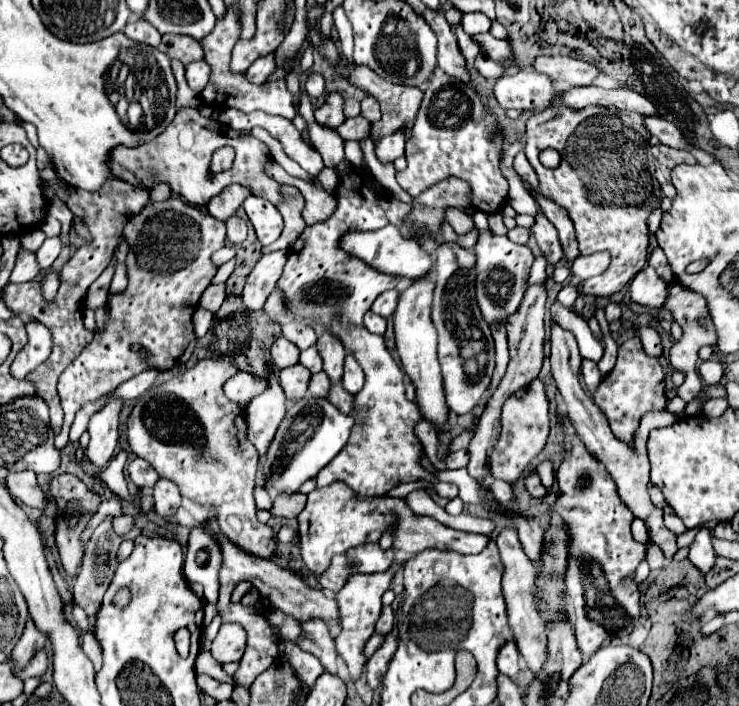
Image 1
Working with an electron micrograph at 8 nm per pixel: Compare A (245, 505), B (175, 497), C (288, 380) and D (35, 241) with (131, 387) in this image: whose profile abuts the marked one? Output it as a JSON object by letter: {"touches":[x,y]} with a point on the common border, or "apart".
{"A":{"touches":[144,391]},"B":"apart","C":"apart","D":"apart"}

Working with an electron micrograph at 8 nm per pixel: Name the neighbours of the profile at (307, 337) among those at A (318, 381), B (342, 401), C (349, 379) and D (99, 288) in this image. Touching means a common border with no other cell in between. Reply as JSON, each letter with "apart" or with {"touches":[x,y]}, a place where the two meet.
{"A":"apart","B":"apart","C":"apart","D":"apart"}

